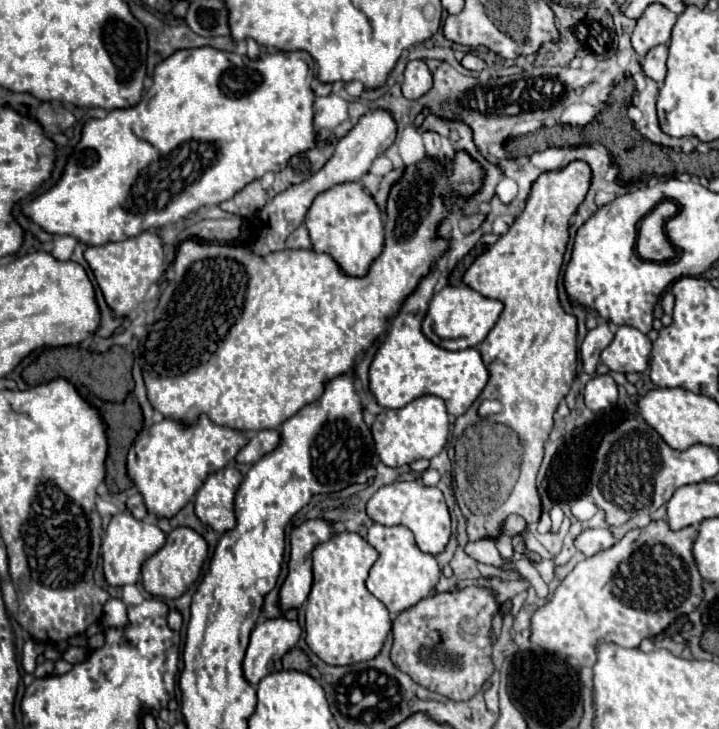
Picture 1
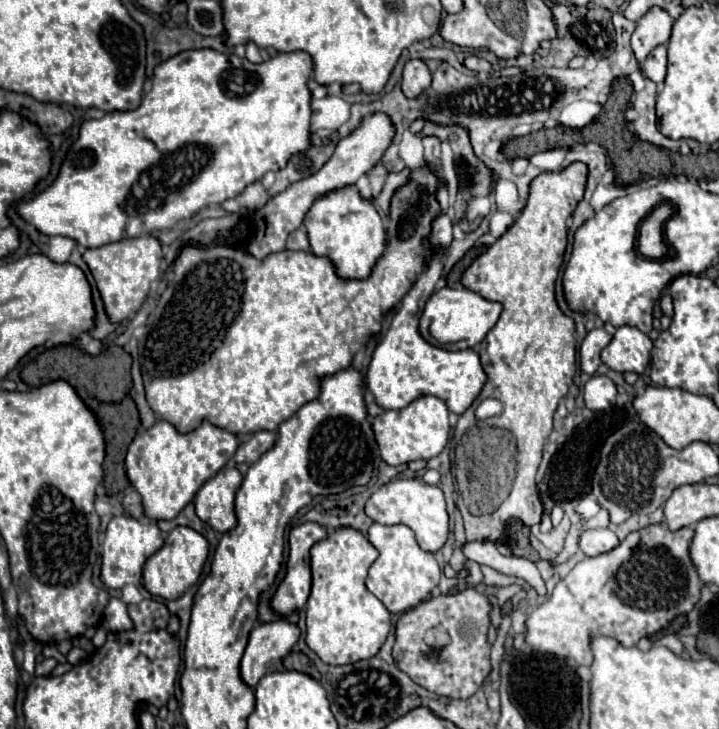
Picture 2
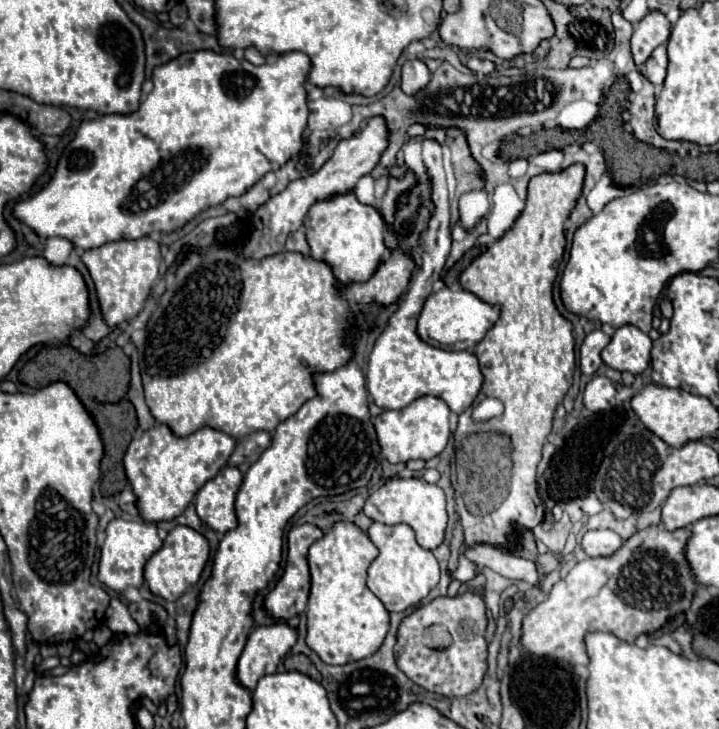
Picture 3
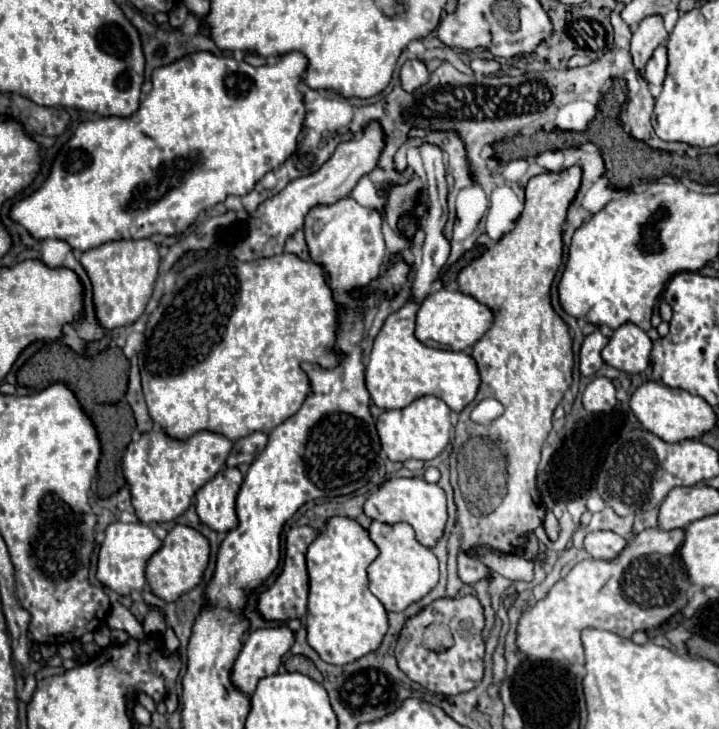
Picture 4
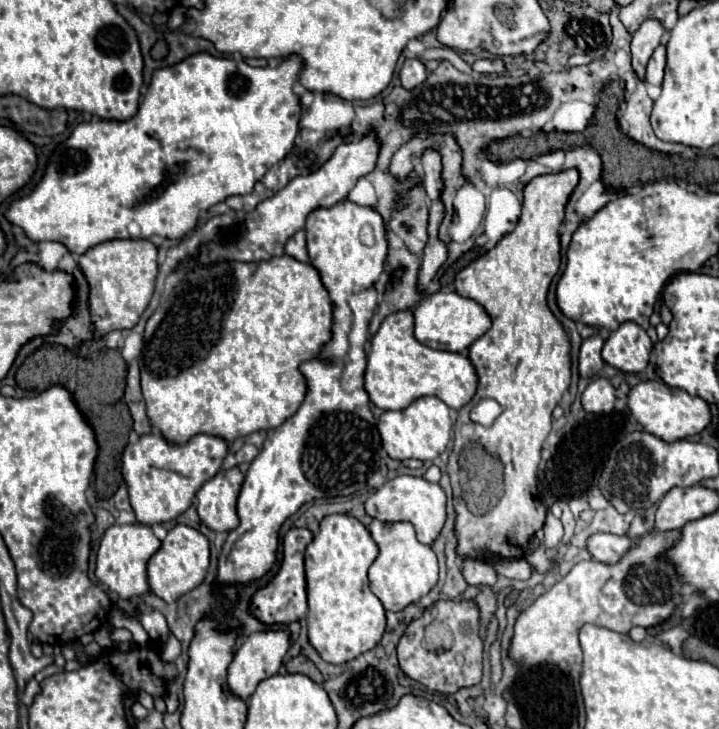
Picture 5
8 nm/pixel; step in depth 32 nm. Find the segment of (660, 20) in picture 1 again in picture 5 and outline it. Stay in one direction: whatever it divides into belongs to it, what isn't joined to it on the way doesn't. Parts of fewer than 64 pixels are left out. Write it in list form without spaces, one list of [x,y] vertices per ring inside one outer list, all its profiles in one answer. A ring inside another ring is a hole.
[[[648,18],[640,24],[640,28],[632,34],[632,66],[638,78],[644,78],[646,64],[654,52],[654,48],[662,42],[664,26],[656,18]]]

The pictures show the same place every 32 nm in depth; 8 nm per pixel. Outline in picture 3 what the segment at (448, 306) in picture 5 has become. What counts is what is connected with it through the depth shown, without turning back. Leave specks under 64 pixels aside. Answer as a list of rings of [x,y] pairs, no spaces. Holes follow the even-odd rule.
[[[442,288],[428,296],[424,308],[418,316],[418,336],[436,348],[446,350],[474,350],[476,344],[486,336],[486,332],[496,324],[500,316],[500,306],[480,300],[468,290]]]

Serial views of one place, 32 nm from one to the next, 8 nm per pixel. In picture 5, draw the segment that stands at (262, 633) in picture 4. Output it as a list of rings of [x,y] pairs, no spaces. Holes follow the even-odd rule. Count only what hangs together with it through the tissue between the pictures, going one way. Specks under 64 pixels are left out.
[[[262,630],[262,632],[250,634],[236,650],[234,660],[228,668],[228,686],[232,688],[232,692],[238,694],[240,698],[250,698],[250,694],[256,690],[260,680],[274,676],[278,672],[288,648],[290,648],[290,632],[288,630]]]

